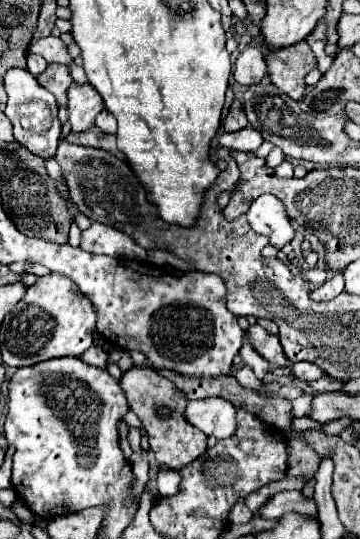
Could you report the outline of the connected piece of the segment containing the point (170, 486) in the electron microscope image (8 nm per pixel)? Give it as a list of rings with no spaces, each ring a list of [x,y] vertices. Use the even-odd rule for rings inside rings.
[[[159,467],[157,471],[157,491],[161,495],[175,495],[179,489],[179,473],[177,471],[167,471],[167,467]]]

